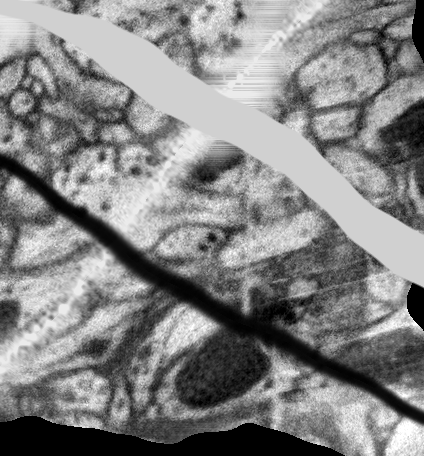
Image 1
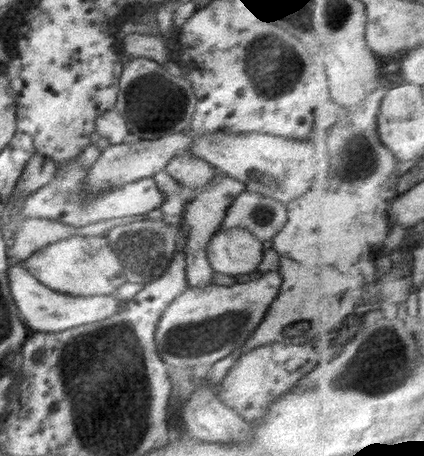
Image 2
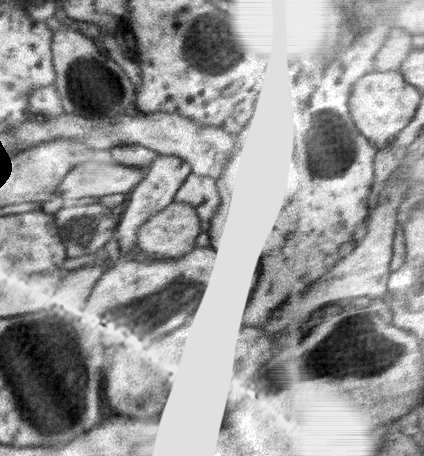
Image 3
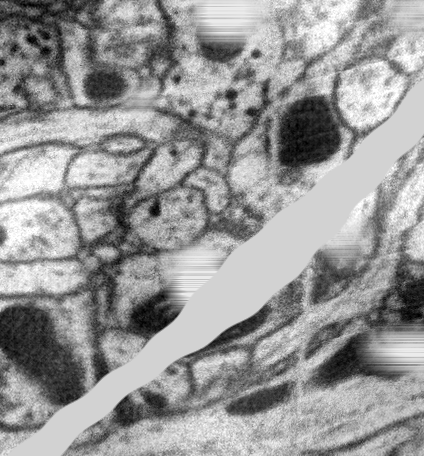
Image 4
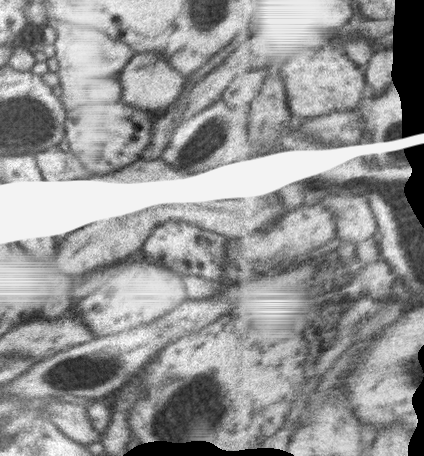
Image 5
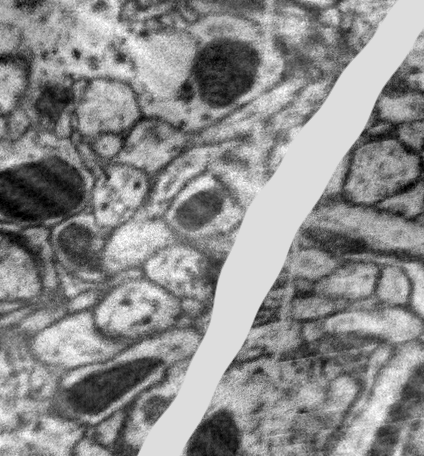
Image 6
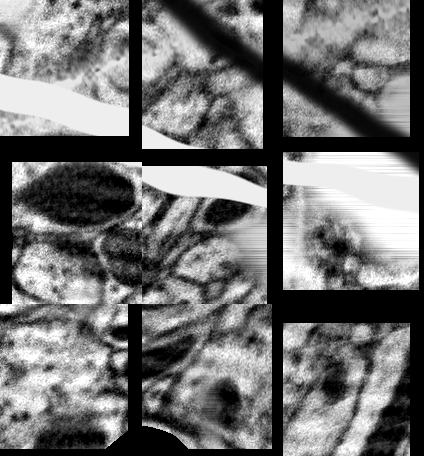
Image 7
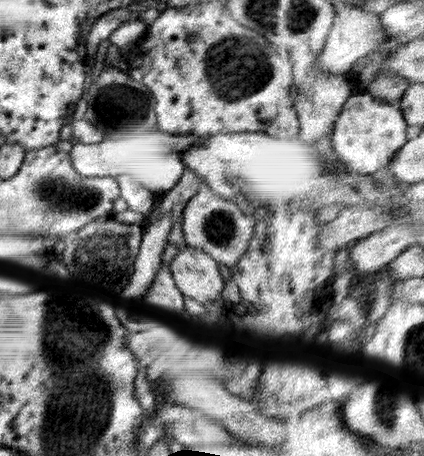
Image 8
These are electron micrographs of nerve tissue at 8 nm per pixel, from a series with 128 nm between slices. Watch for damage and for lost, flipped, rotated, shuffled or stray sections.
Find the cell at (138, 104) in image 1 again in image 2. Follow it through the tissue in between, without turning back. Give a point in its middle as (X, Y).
(191, 172)

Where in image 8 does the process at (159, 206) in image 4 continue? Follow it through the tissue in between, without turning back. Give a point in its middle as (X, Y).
(197, 275)

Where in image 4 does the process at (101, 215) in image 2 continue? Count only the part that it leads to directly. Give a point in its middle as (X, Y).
(89, 169)

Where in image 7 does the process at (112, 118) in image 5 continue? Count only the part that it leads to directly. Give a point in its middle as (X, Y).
(146, 202)

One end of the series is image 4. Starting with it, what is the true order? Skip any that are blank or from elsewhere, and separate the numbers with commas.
4, 3, 2, 8, 7, 6, 5, 1

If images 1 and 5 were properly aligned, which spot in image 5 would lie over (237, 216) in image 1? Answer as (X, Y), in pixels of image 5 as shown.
(233, 226)

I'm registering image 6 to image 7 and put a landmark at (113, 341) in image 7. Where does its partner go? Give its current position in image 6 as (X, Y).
(77, 353)

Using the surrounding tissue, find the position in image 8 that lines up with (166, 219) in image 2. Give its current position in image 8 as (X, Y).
(127, 223)

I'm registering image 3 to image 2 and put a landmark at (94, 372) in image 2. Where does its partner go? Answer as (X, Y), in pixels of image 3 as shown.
(38, 362)

